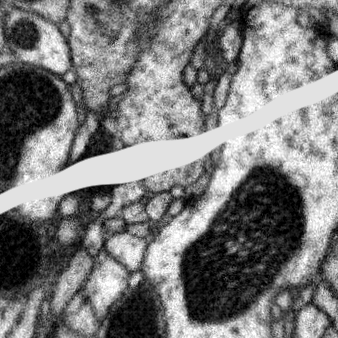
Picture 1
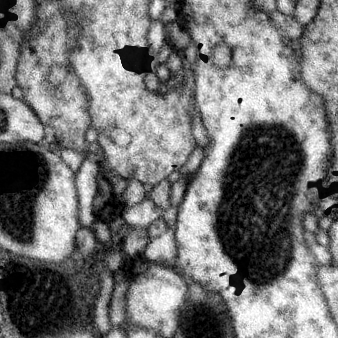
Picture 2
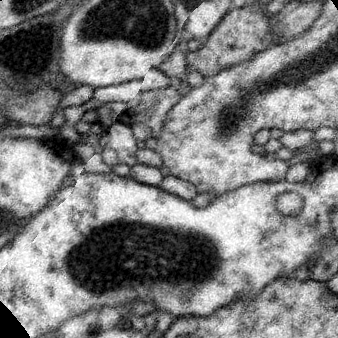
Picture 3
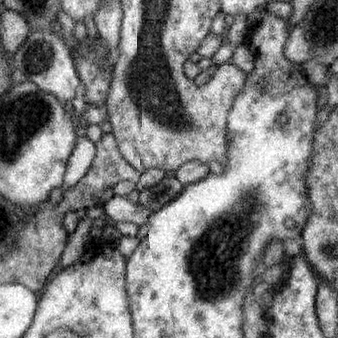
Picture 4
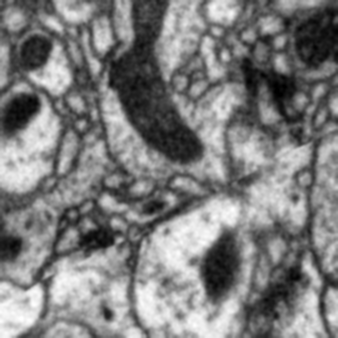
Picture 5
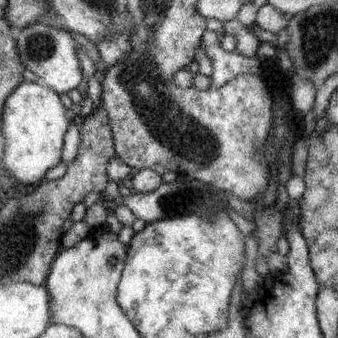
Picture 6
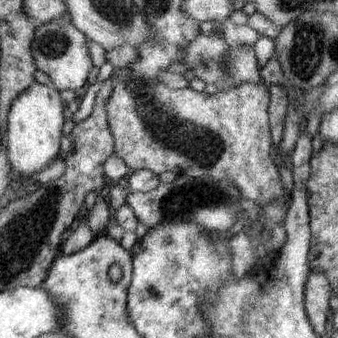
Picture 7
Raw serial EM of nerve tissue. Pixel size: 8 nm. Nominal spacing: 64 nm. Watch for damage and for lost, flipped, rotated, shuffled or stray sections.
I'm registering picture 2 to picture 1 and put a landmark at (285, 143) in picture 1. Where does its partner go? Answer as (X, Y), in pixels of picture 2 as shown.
(257, 88)

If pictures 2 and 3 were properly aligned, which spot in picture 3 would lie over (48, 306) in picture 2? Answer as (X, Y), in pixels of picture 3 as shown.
(13, 72)

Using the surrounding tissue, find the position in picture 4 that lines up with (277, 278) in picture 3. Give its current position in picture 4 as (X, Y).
(321, 133)

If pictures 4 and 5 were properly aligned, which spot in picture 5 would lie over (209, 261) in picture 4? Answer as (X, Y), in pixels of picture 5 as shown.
(217, 265)

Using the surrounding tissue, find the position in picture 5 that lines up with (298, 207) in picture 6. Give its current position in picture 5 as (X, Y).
(307, 197)

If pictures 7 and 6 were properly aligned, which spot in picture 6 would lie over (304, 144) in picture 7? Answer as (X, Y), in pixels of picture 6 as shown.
(303, 144)

